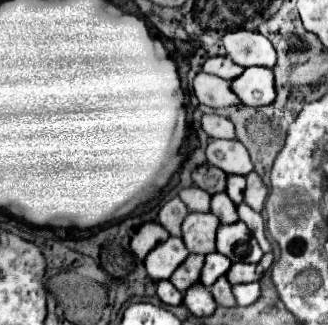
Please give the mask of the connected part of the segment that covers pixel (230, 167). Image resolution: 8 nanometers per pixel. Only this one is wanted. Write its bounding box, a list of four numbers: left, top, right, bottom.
[206,140,252,174]

